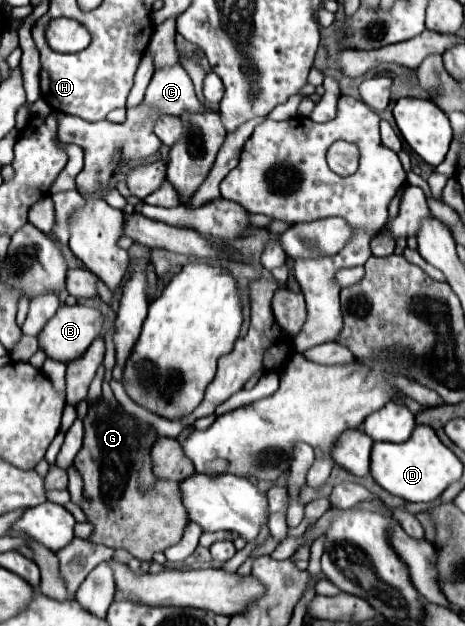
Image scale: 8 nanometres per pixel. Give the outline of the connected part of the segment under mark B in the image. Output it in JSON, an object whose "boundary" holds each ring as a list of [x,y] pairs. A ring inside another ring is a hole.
{"boundary":[[[62,305],[56,311],[56,315],[46,323],[42,333],[38,333],[38,347],[46,353],[48,359],[70,363],[90,347],[90,343],[100,335],[100,329],[102,329],[102,315],[98,309],[86,305],[74,305],[74,307]]]}

